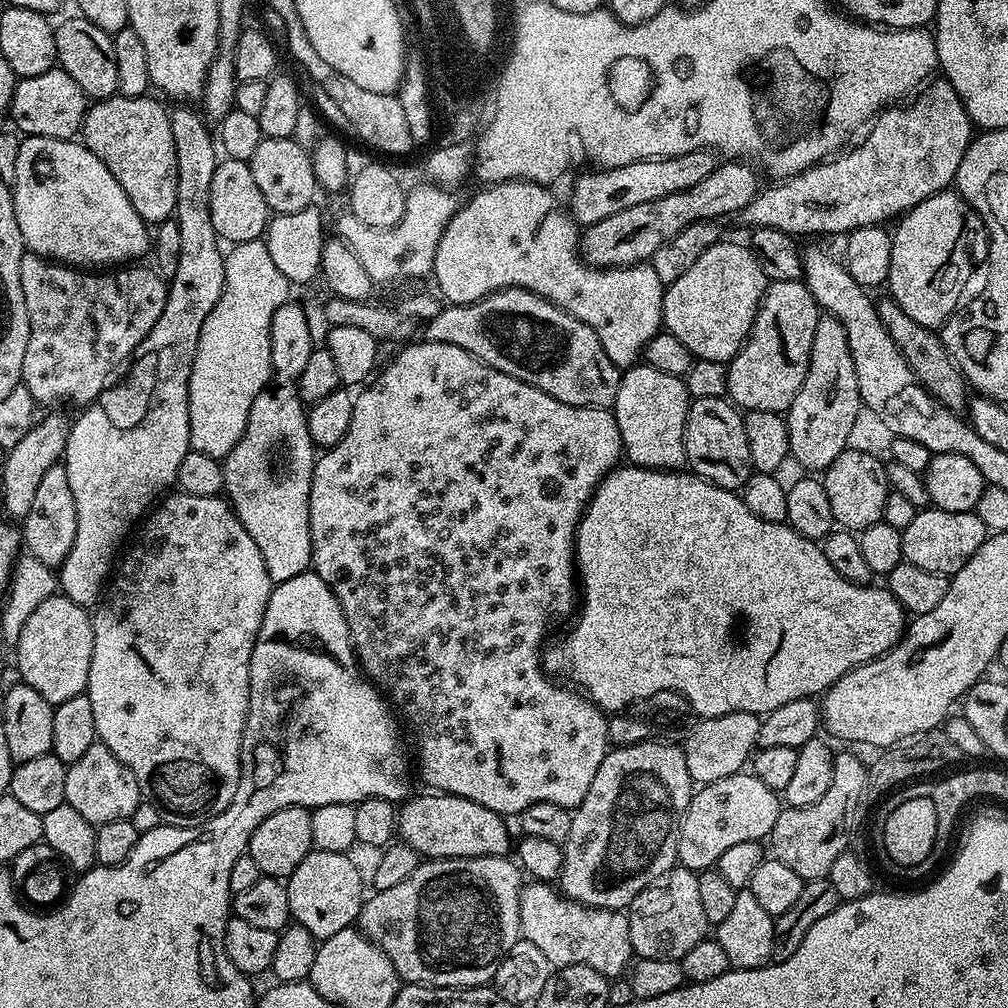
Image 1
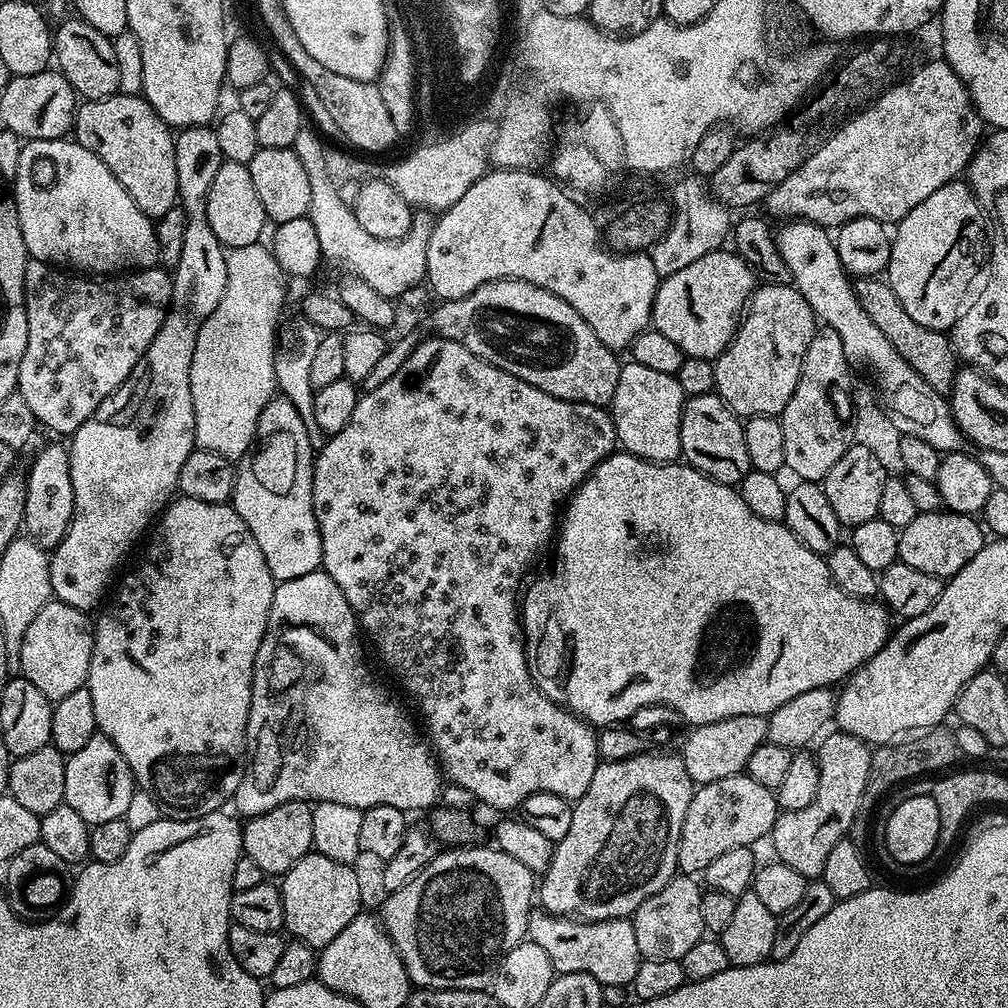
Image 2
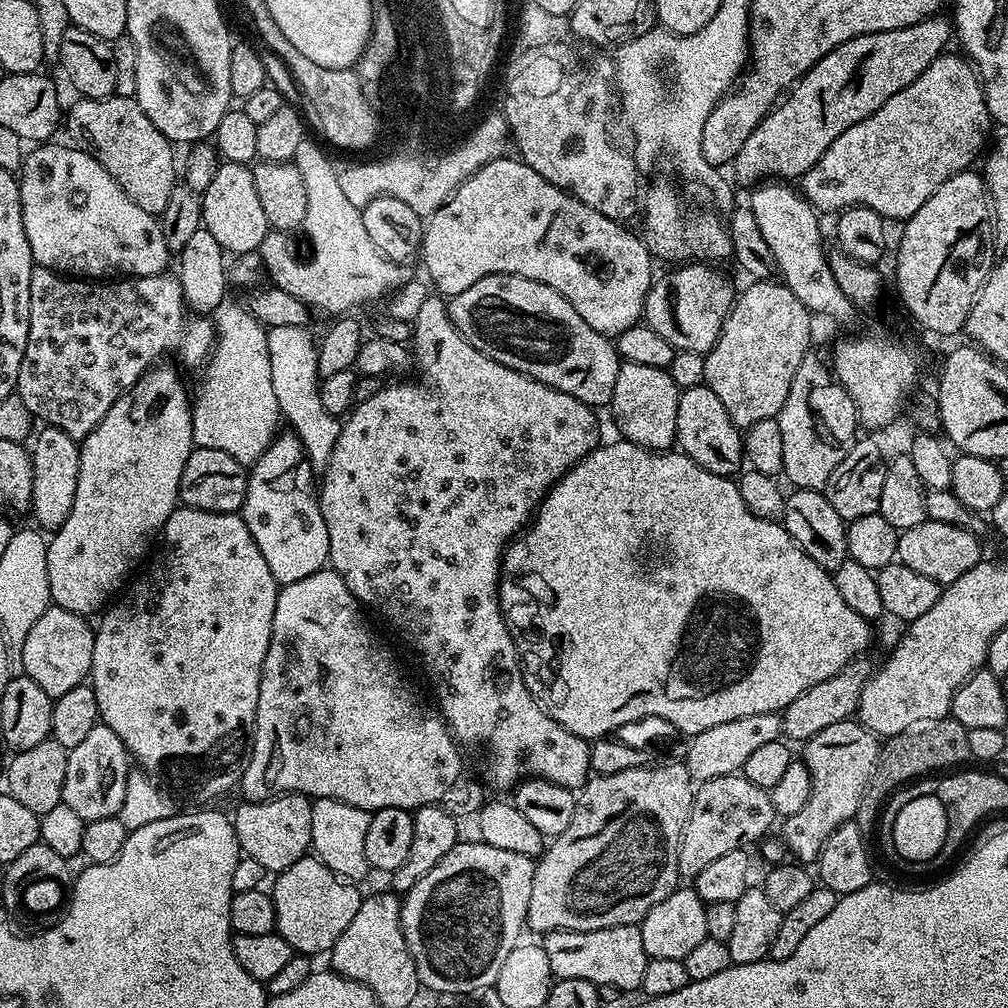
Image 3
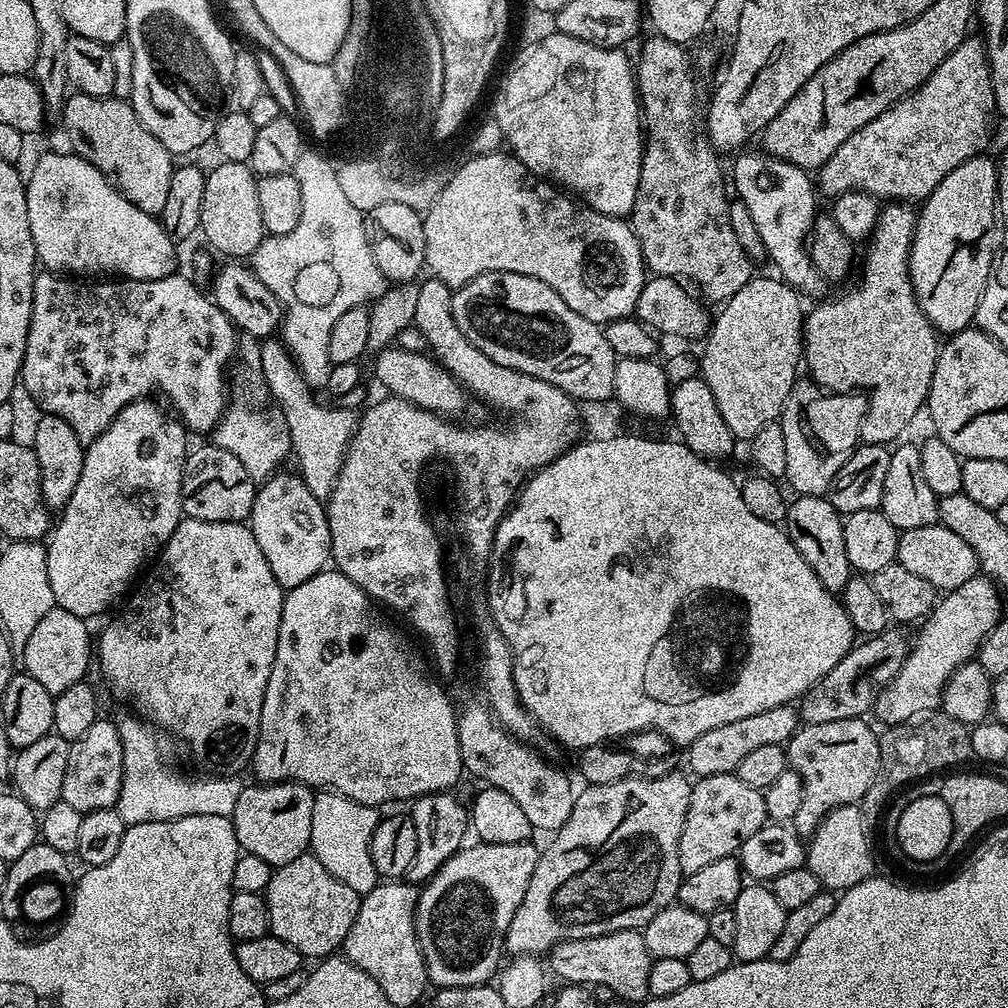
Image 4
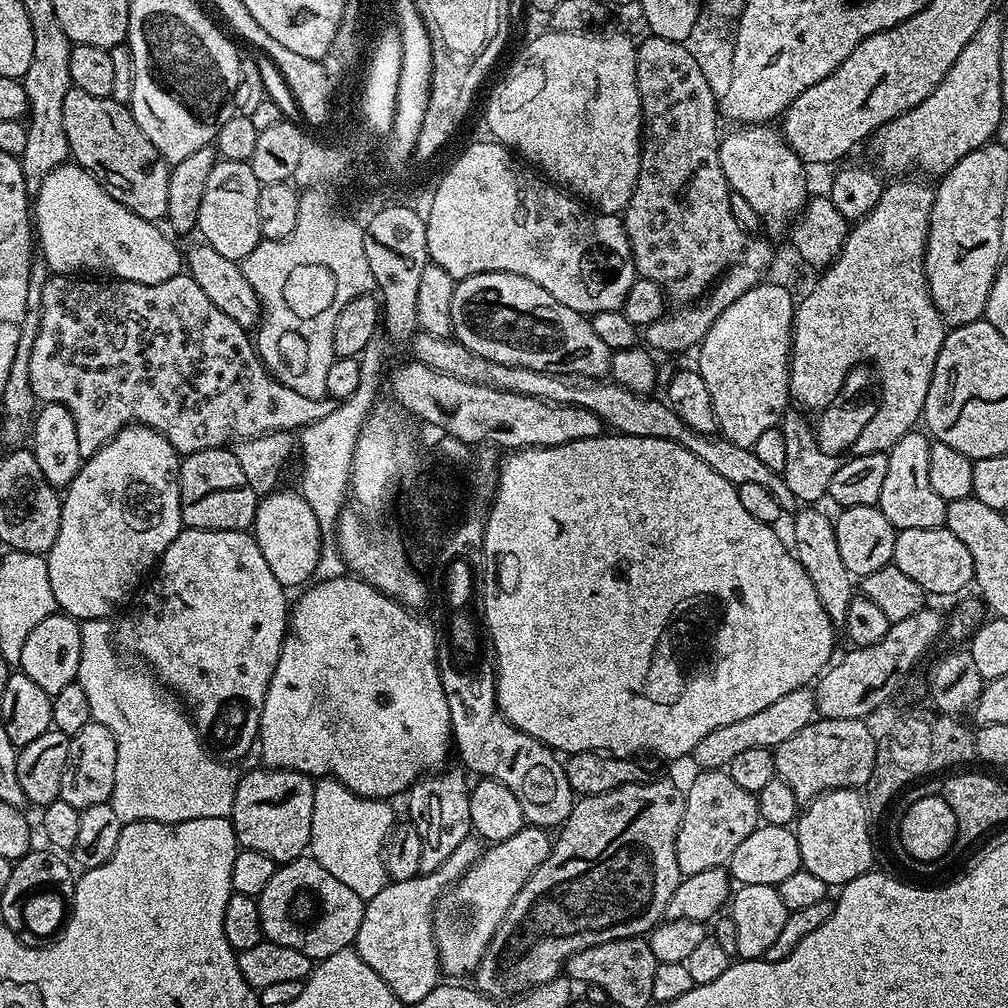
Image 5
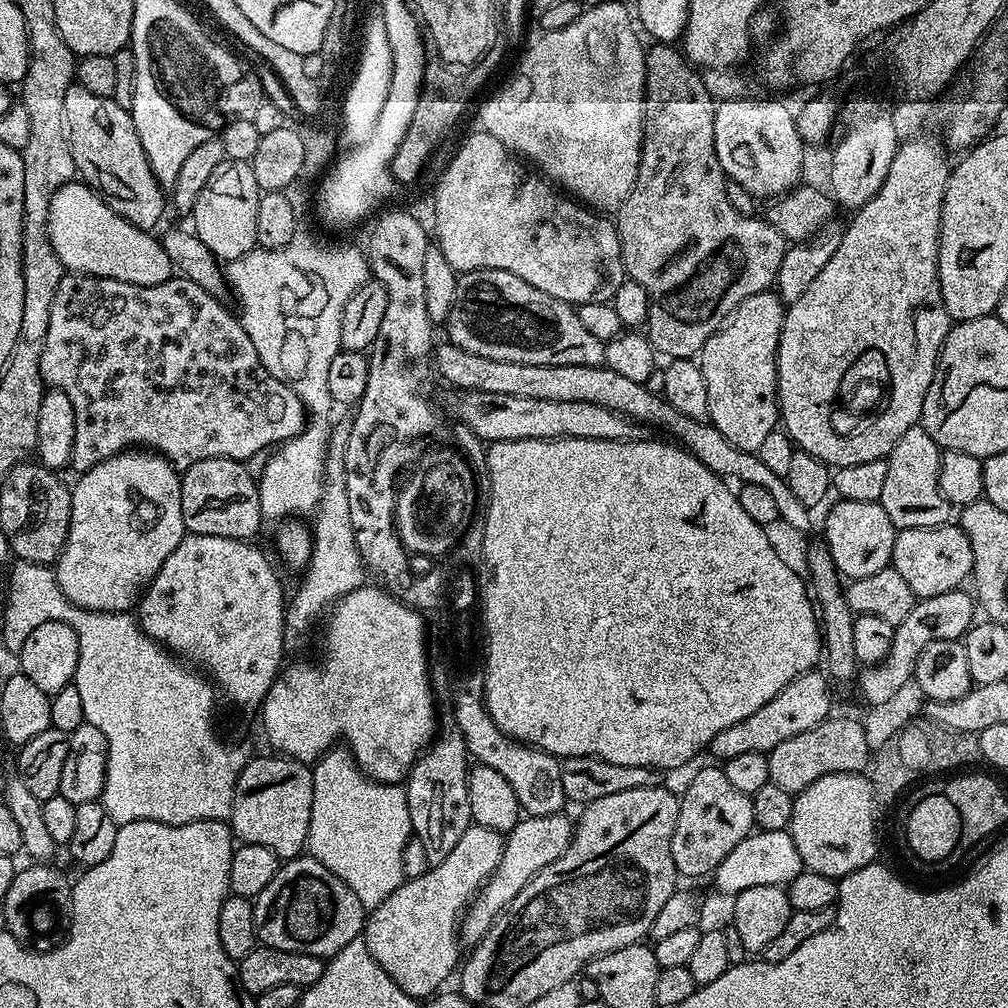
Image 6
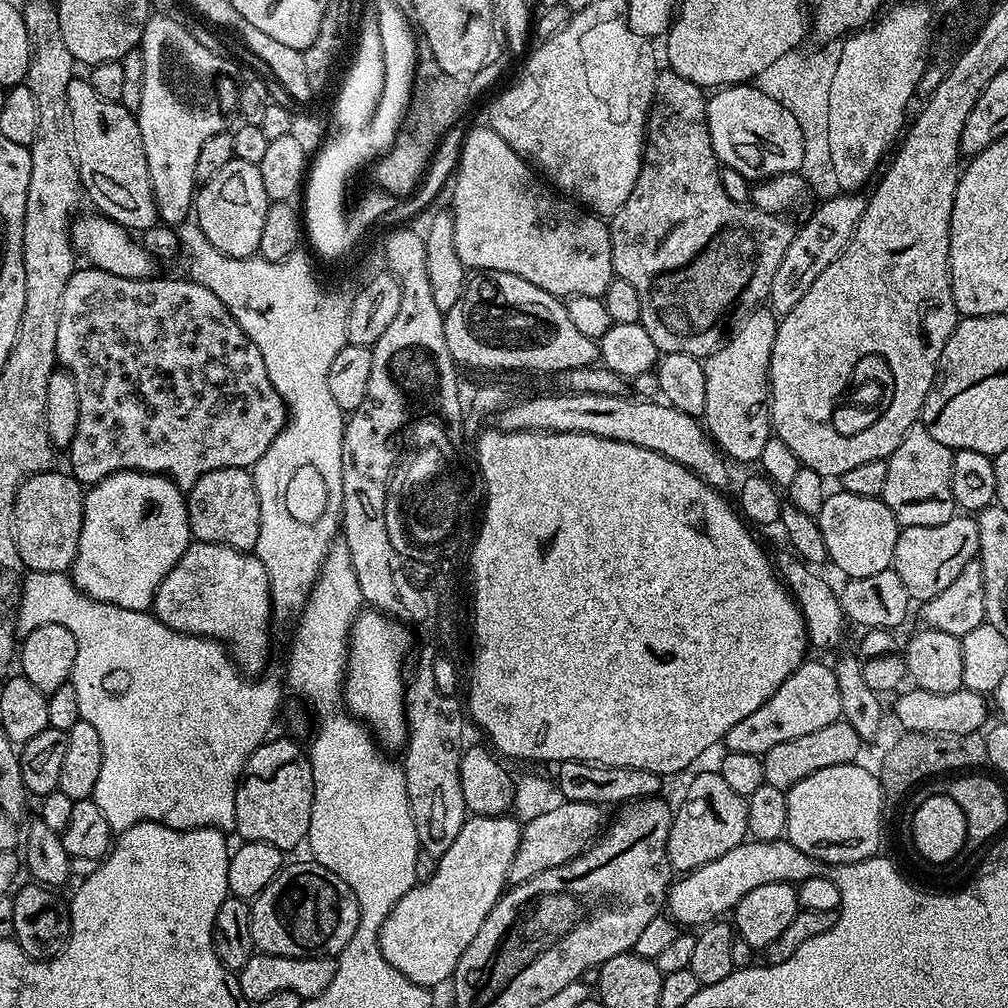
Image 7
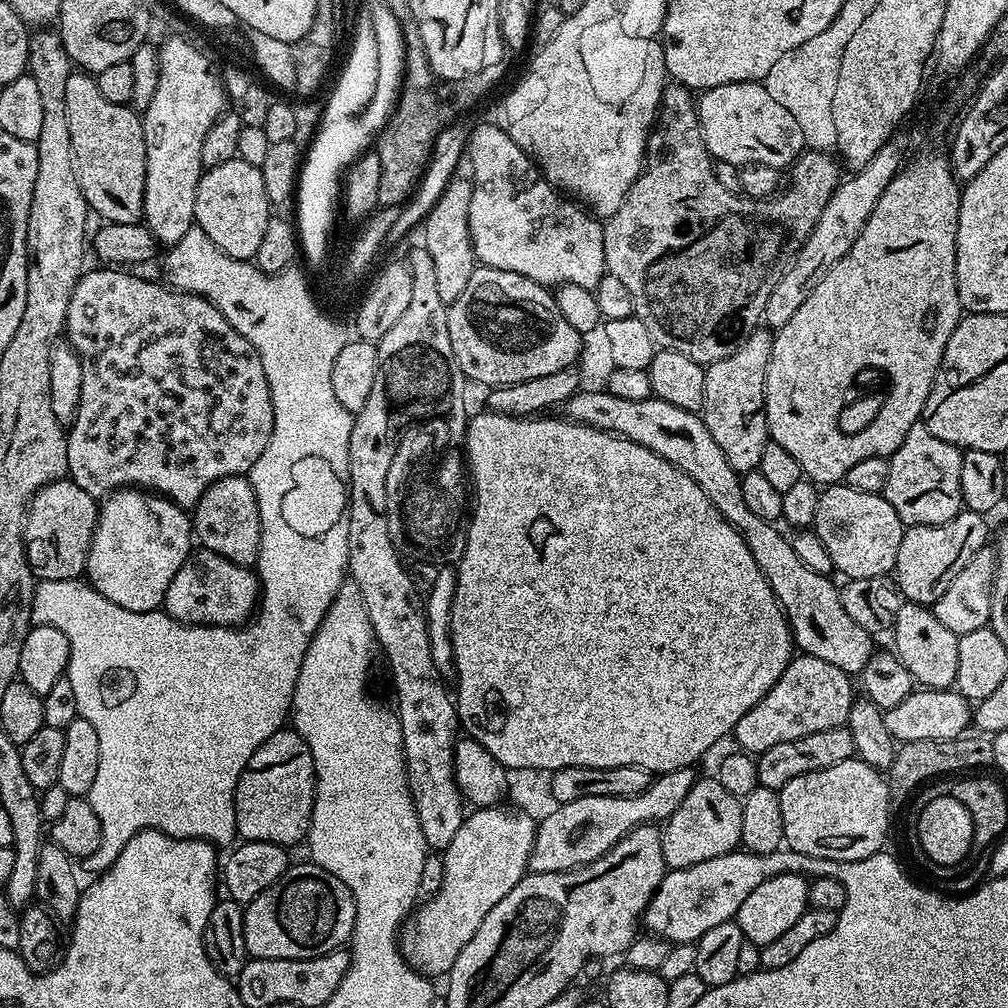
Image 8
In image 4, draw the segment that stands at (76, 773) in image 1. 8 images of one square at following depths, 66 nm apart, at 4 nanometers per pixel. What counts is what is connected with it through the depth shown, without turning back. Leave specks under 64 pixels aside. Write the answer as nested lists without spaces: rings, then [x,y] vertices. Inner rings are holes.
[[[98,718],[82,738],[71,741],[70,762],[66,762],[66,782],[60,798],[81,814],[111,808],[122,790],[122,742],[113,721]]]

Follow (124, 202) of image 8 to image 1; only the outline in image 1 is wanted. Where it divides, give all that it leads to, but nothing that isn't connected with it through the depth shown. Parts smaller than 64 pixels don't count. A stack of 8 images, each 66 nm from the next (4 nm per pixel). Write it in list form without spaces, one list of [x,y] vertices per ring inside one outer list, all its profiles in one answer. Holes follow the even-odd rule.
[[[145,94],[142,96],[109,96],[106,100],[95,101],[84,113],[84,127],[82,129],[82,143],[84,147],[90,149],[97,158],[106,166],[106,170],[110,170],[110,174],[114,174],[114,178],[118,178],[118,186],[122,186],[122,190],[126,190],[126,198],[130,198],[130,202],[134,206],[134,210],[138,210],[138,214],[144,223],[149,226],[161,224],[163,220],[173,219],[176,203],[178,202],[178,158],[174,154],[174,130],[170,130],[170,122],[172,117],[169,109],[163,108],[156,100],[151,100],[151,95]]]

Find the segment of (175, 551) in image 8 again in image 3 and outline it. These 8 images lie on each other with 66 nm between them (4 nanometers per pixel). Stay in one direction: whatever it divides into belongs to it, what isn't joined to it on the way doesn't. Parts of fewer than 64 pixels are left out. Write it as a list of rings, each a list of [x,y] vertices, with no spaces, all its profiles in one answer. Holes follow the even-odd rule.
[[[157,363],[149,368],[148,371],[143,372],[138,378],[138,382],[134,382],[134,386],[130,386],[116,399],[114,406],[110,406],[110,410],[106,410],[106,418],[102,418],[102,422],[98,422],[98,426],[94,426],[94,430],[90,430],[90,434],[80,444],[78,490],[74,494],[74,506],[70,506],[70,514],[66,518],[66,522],[62,522],[62,526],[55,529],[53,536],[56,537],[51,537],[48,540],[50,594],[52,595],[52,604],[57,608],[65,608],[83,617],[87,617],[89,615],[88,612],[97,611],[96,613],[99,613],[121,591],[120,583],[123,582],[124,575],[143,558],[144,551],[152,544],[152,539],[154,539],[154,544],[157,537],[161,535],[166,518],[170,518],[172,511],[178,507],[182,470],[186,466],[186,458],[190,458],[194,447],[192,440],[193,405],[190,403],[190,392],[188,394],[187,390],[184,389],[183,378],[170,365],[164,363]]]

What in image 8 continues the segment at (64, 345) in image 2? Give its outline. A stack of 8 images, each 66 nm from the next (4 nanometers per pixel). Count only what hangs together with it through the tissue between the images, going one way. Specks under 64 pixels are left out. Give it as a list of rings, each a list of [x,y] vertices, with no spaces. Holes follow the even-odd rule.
[[[112,266],[96,267],[98,268],[93,272],[85,271],[74,286],[74,294],[70,294],[70,306],[64,323],[67,343],[71,344],[78,354],[78,362],[82,362],[82,398],[76,408],[76,417],[66,432],[68,476],[75,484],[82,486],[86,494],[97,498],[107,497],[122,488],[139,488],[173,500],[179,508],[191,509],[214,482],[227,476],[251,473],[254,462],[258,462],[258,454],[262,454],[262,450],[266,450],[266,442],[270,442],[270,434],[274,430],[274,410],[262,362],[254,346],[250,346],[246,337],[238,334],[238,330],[230,326],[230,322],[226,322],[224,315],[205,296],[175,291],[163,283],[155,284],[152,280],[131,276],[128,273],[131,271],[128,270],[117,270]]]

